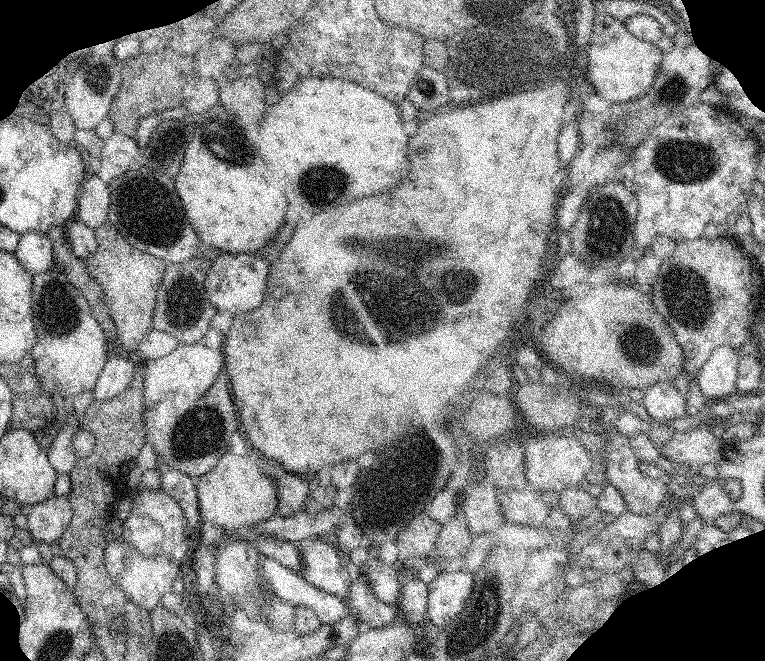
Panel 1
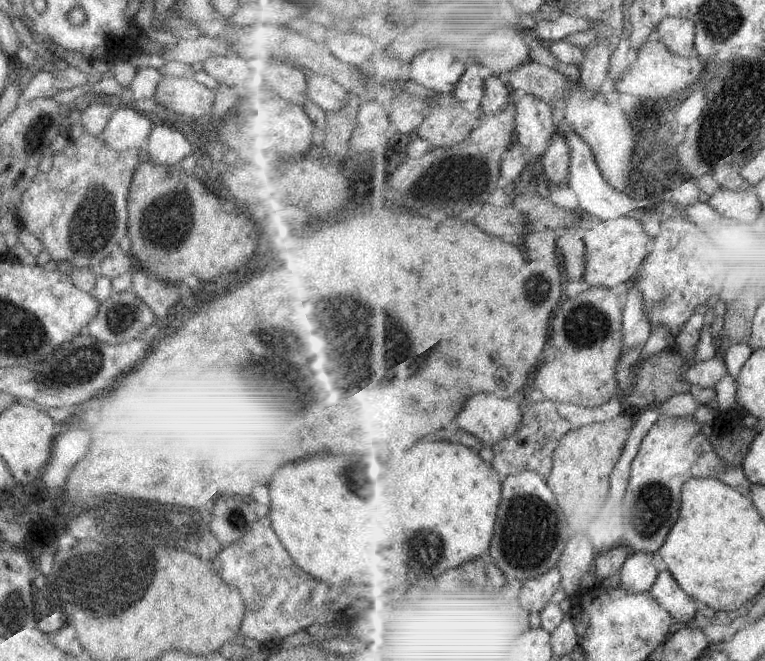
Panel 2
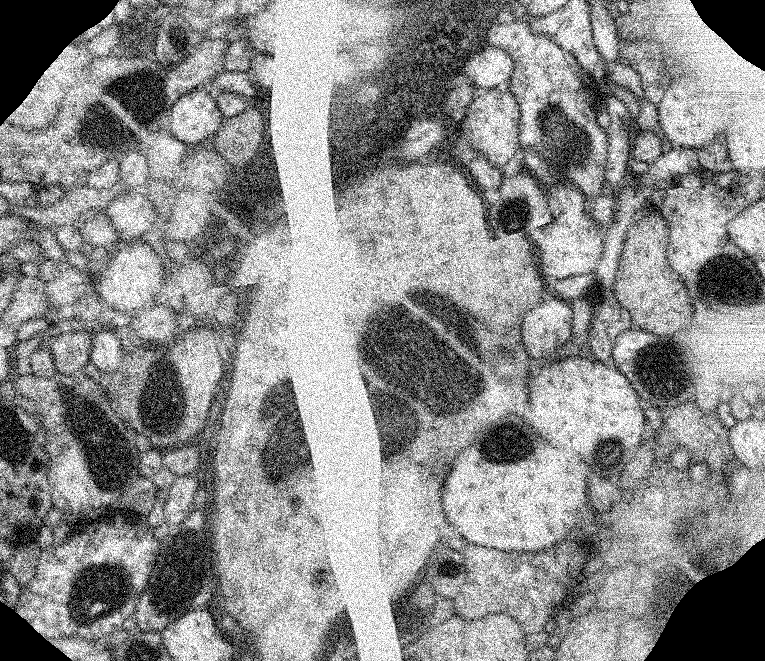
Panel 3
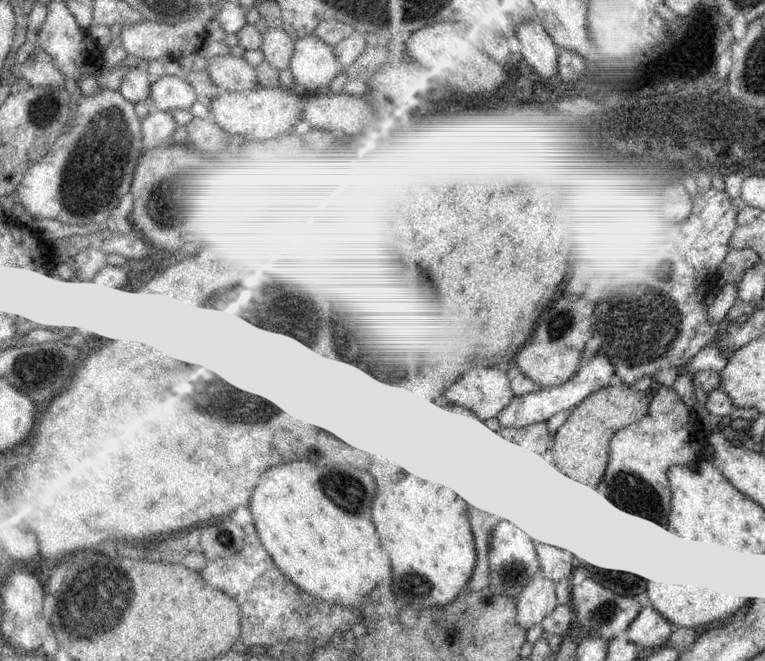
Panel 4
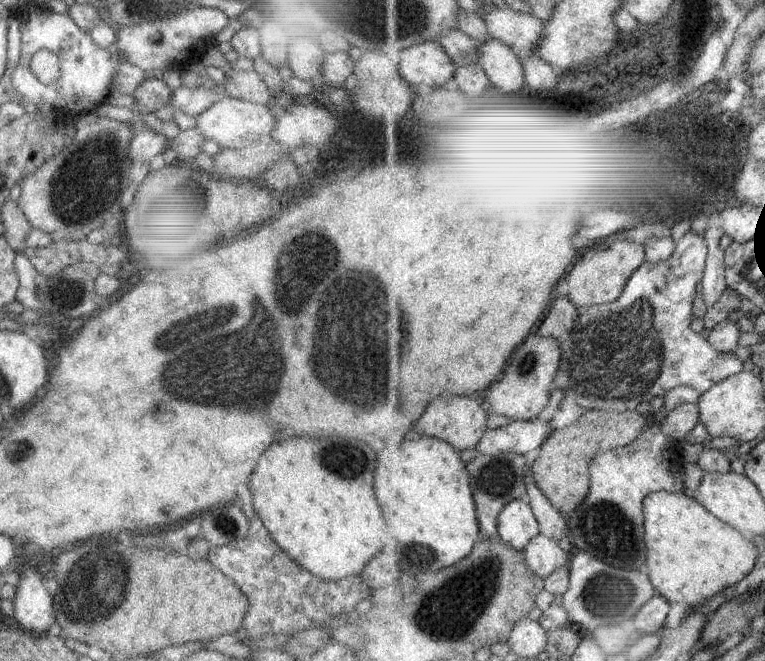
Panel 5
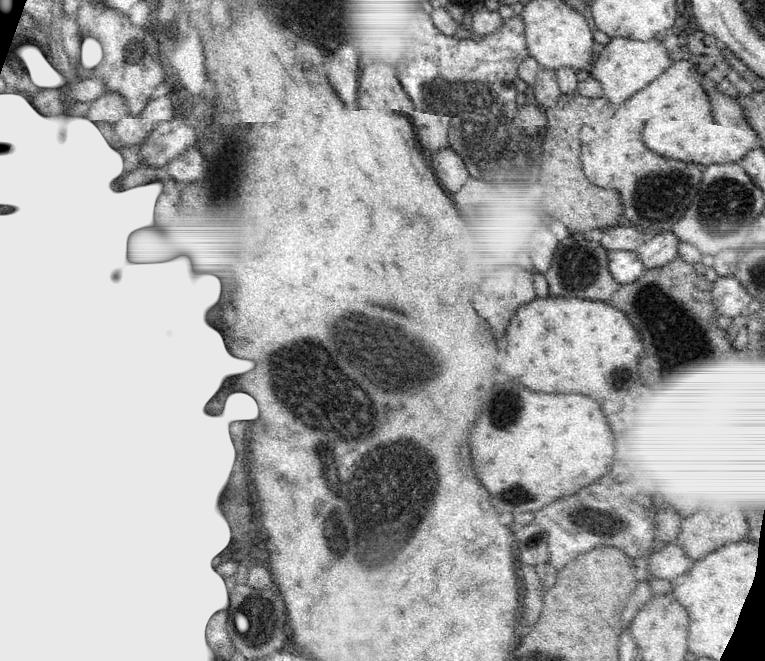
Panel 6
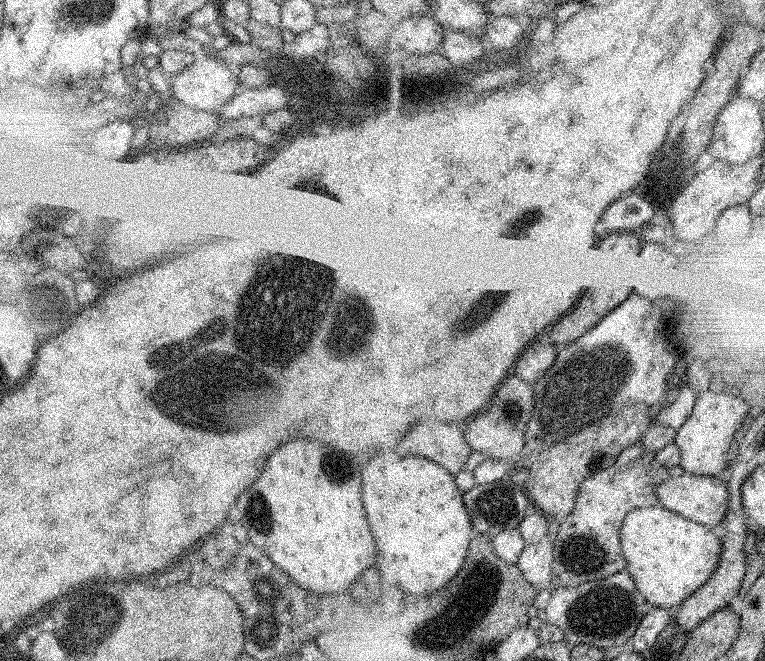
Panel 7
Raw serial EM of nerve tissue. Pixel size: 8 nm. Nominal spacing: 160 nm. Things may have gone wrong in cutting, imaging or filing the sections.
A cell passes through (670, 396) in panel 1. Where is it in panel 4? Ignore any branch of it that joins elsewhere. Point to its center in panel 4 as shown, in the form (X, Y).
(157, 129)

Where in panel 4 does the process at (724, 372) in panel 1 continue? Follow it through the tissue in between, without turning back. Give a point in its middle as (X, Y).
(172, 93)

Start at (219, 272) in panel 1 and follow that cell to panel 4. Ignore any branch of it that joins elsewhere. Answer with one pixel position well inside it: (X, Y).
(486, 391)

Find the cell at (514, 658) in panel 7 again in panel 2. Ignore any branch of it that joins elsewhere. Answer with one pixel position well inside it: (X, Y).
(526, 660)

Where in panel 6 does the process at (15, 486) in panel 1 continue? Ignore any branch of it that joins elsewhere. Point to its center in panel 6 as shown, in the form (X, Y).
(559, 35)

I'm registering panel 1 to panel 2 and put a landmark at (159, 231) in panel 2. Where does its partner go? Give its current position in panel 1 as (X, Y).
(626, 321)

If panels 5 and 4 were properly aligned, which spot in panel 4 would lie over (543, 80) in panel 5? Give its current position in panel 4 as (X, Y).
(562, 46)

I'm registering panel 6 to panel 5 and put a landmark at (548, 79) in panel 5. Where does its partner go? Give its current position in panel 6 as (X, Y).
(183, 91)

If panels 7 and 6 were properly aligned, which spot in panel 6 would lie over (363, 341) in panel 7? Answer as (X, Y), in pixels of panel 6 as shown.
(380, 338)

